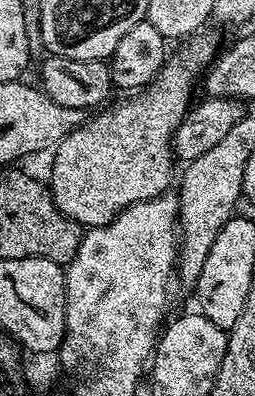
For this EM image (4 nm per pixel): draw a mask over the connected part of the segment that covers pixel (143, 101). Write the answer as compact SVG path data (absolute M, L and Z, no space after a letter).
M201 30L196 33L195 36L189 36L179 45L180 56L165 59L164 65L160 68L160 73L157 74L152 81L148 83L147 88L137 91L135 94L129 95L128 100L124 100L121 104L116 104L113 108L105 107L103 110L97 111L96 116L93 118L85 119L84 123L80 125L70 133L70 135L62 141L62 143L57 144L54 149L54 155L56 157L52 160L52 180L50 179L50 187L52 190L52 197L54 202L58 206L58 210L62 210L62 214L66 214L70 218L74 218L79 224L83 224L85 229L97 228L103 224L110 223L115 216L122 210L126 210L130 206L134 206L138 202L146 202L150 198L155 196L163 196L169 191L168 188L173 187L174 176L172 180L172 164L174 165L174 149L172 147L172 139L174 134L178 130L178 126L182 122L185 115L188 113L190 105L193 103L192 91L198 88L198 81L203 77L204 73L208 70L208 65L216 59L218 55L218 47L216 48L216 36L209 30Z

